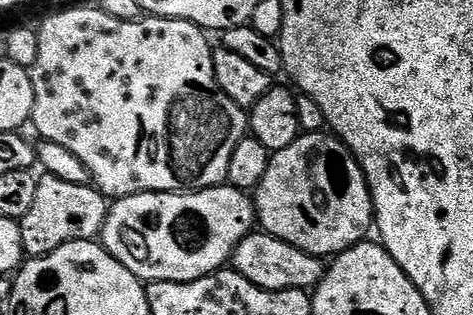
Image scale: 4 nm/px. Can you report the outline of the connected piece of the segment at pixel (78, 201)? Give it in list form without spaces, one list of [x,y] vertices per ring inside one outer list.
[[[38,176],[36,198],[28,209],[28,214],[20,221],[22,225],[22,245],[26,256],[37,258],[52,254],[60,246],[80,242],[97,241],[106,225],[108,211],[107,197],[90,184],[76,186],[76,182],[64,182],[64,178]]]

